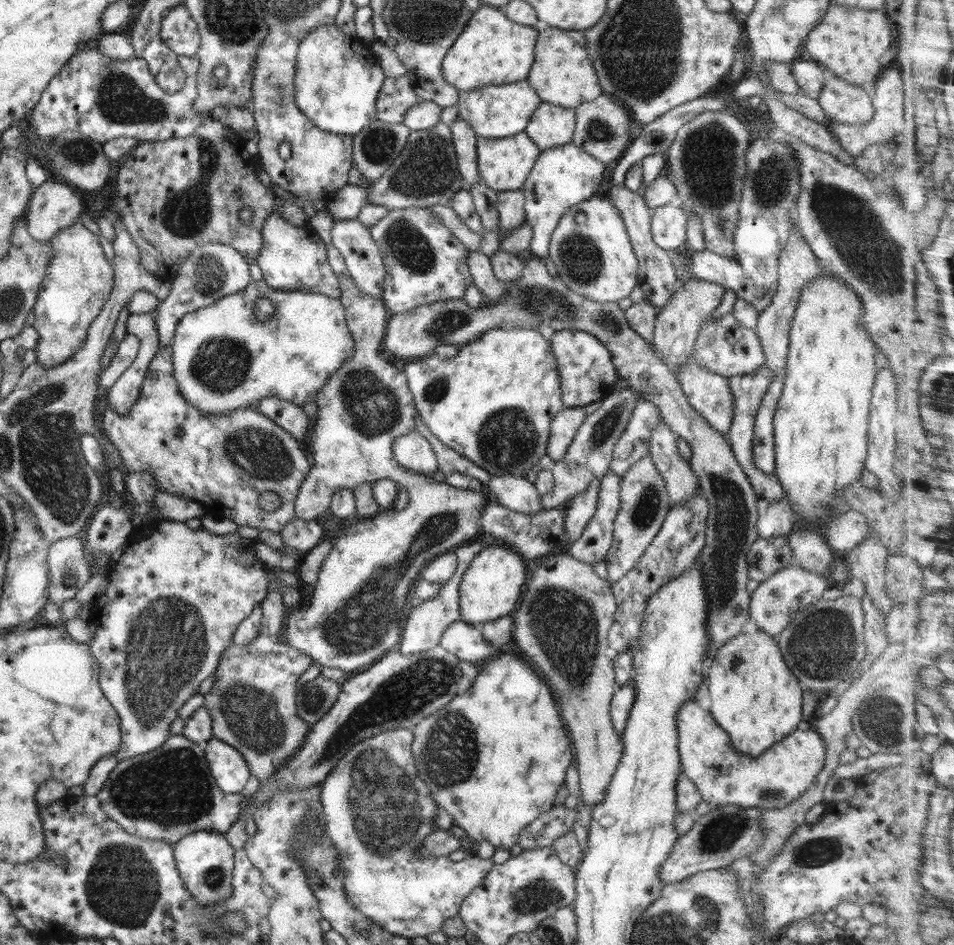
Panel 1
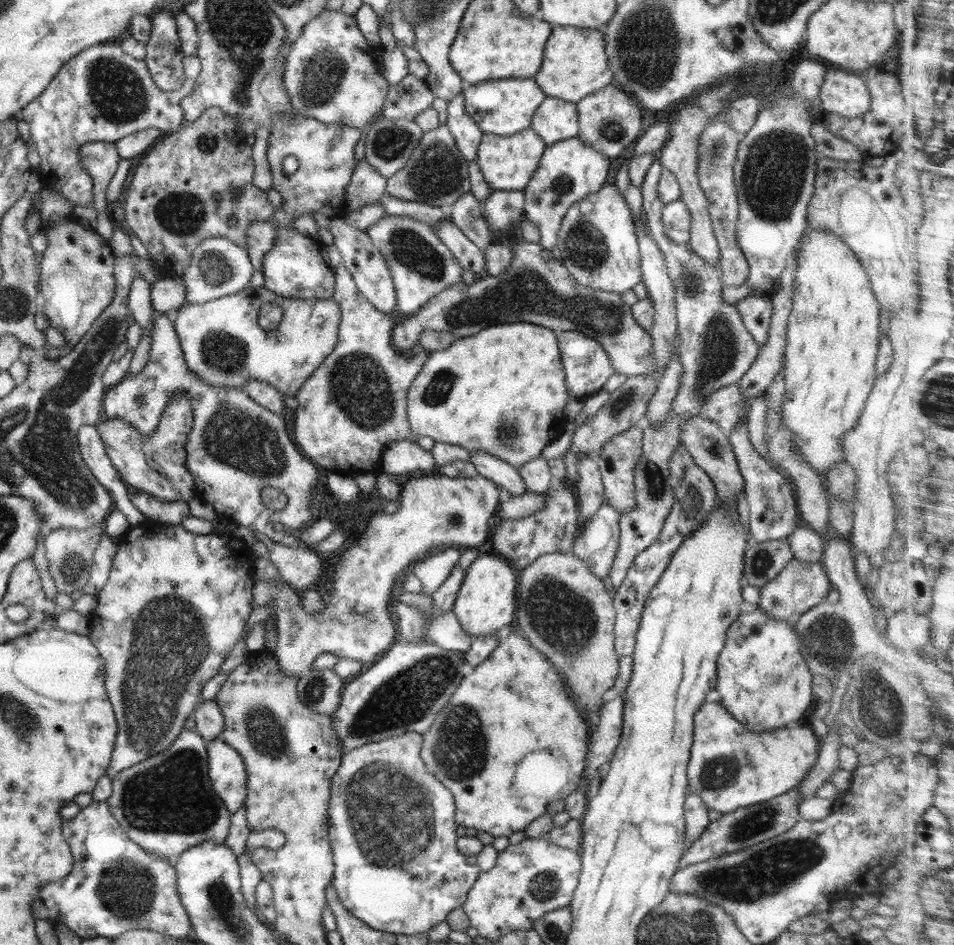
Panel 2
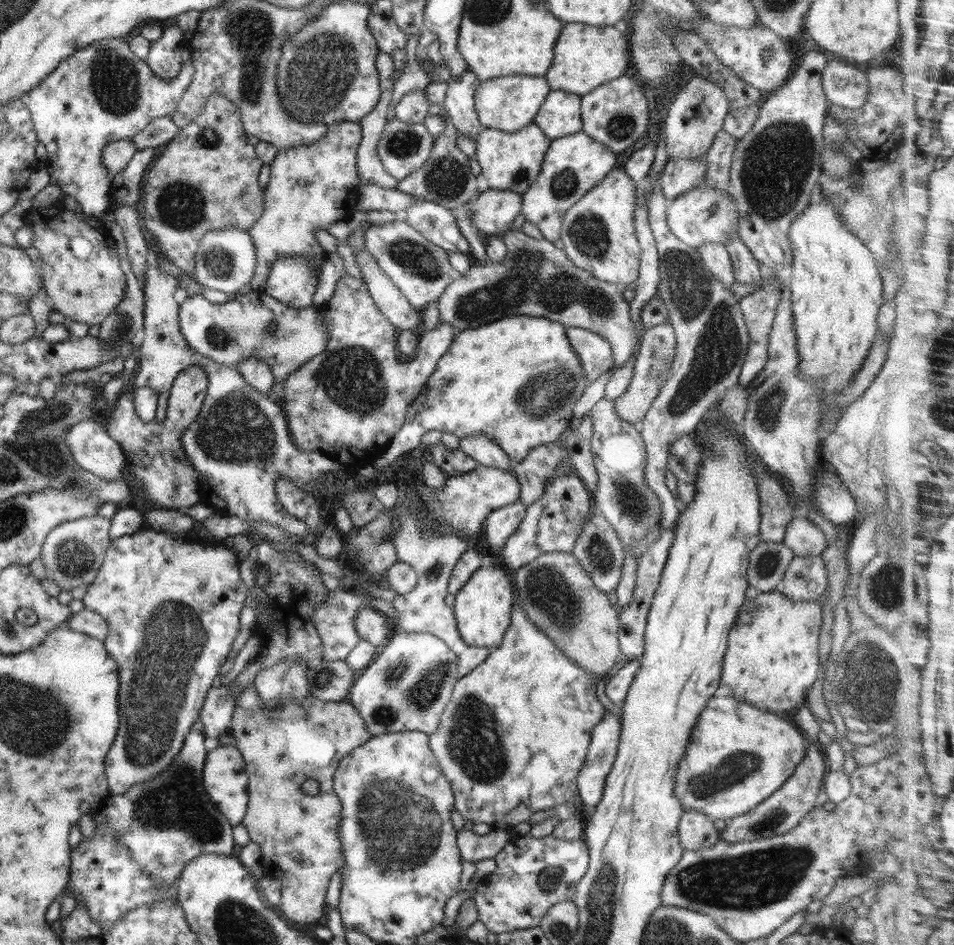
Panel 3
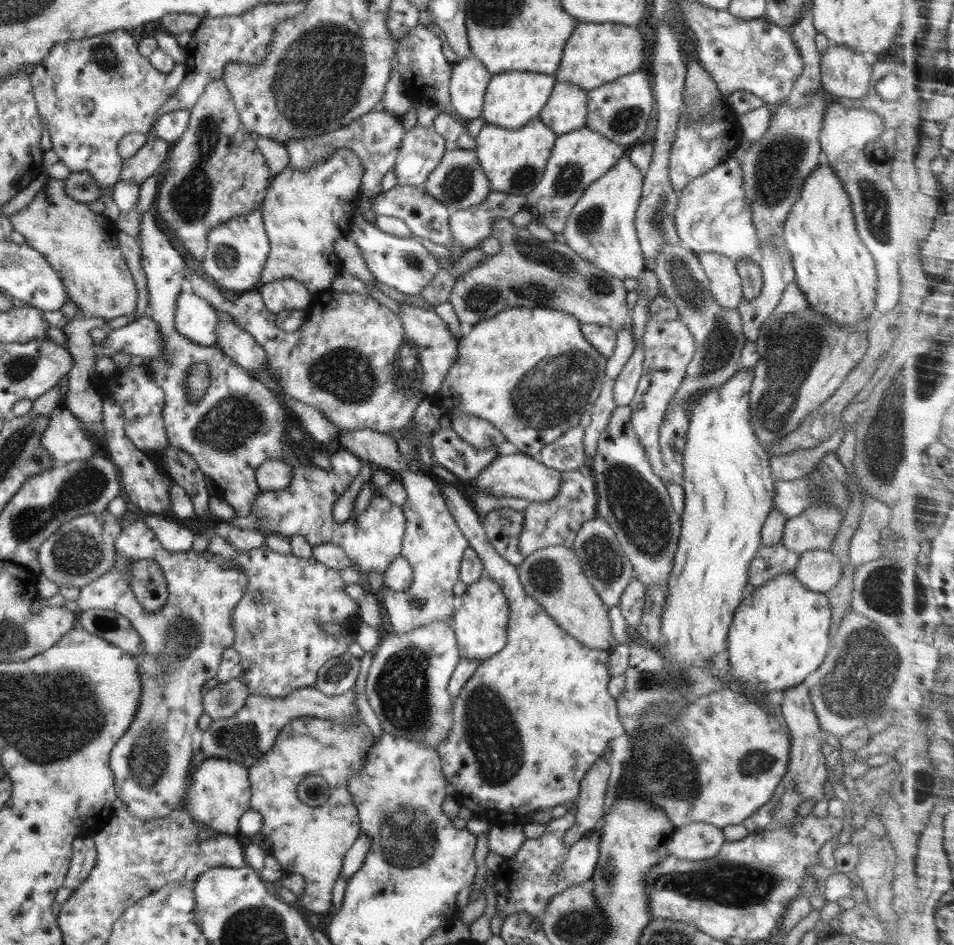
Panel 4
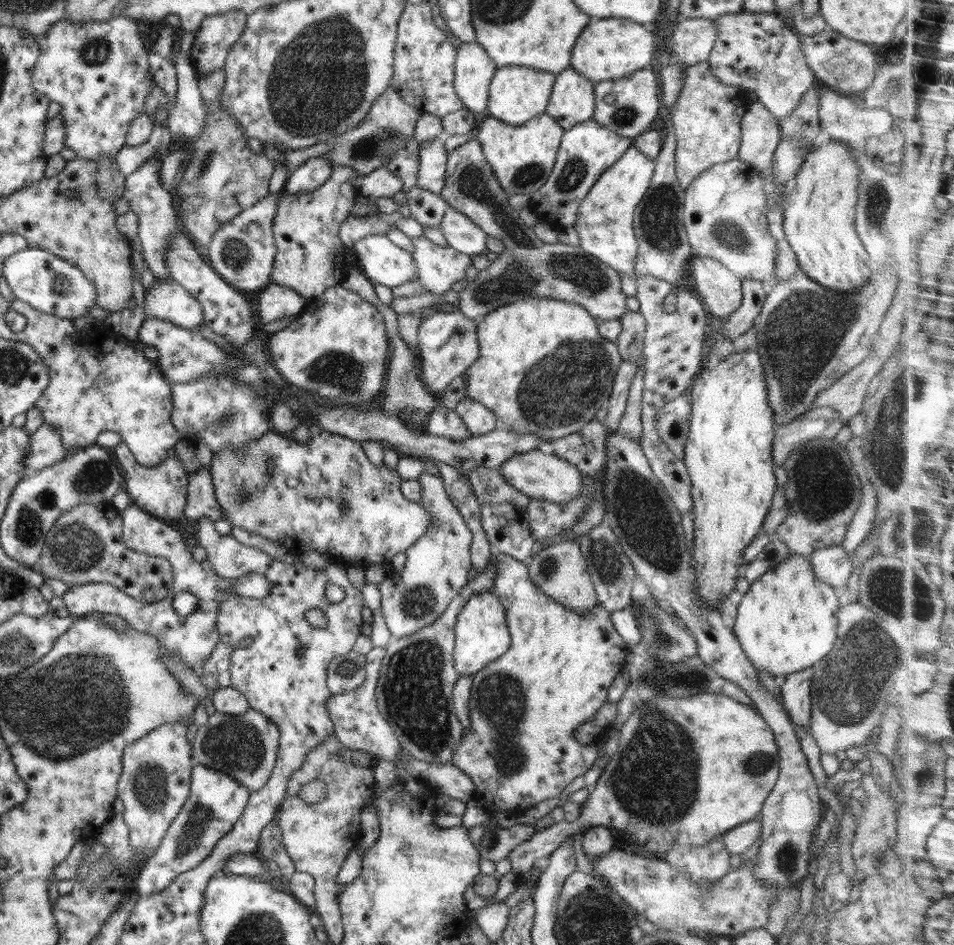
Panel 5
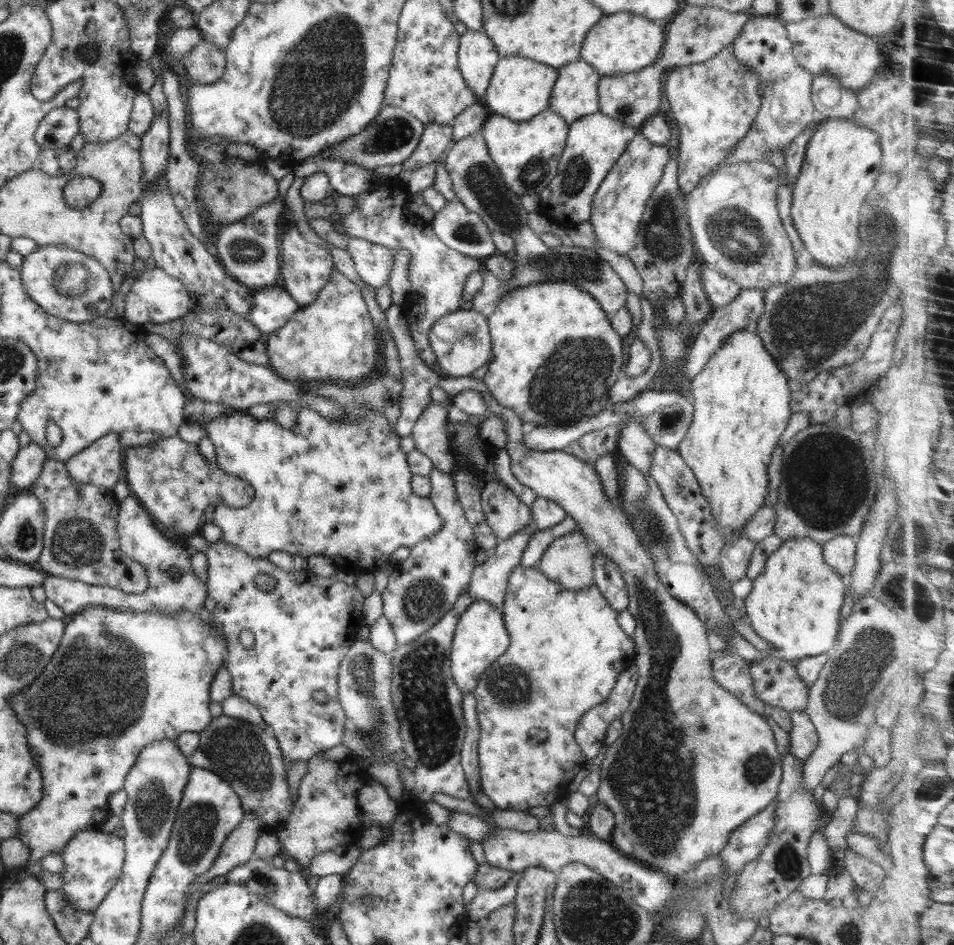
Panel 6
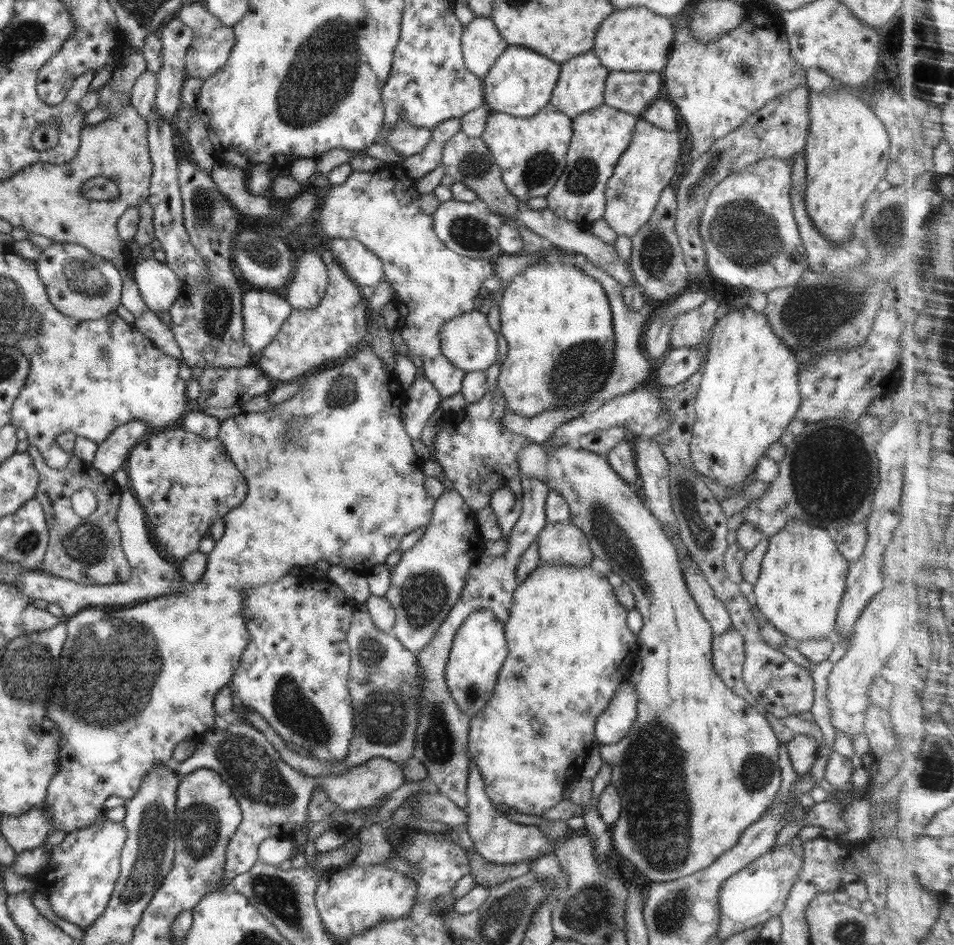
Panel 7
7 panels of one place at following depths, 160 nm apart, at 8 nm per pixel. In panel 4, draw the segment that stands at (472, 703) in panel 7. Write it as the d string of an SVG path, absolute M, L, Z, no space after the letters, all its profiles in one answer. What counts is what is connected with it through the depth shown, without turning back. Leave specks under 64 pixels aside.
M482 576L467 585L462 595L461 608L453 614L451 626L460 656L482 662L506 646L509 604L497 582L488 576Z

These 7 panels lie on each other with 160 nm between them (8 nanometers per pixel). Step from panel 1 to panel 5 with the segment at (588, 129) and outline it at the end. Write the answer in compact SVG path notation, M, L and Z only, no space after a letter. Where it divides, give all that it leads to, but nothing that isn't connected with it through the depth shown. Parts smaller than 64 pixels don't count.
M649 66L619 79L593 83L595 94L593 119L624 138L635 139L639 134L646 132L660 112L658 77L655 66Z

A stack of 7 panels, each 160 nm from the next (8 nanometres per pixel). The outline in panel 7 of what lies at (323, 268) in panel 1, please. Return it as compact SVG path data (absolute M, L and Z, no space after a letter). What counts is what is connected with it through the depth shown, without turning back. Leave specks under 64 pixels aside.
M255 288L242 296L244 338L254 356L258 356L279 334L282 324L292 314L284 296Z

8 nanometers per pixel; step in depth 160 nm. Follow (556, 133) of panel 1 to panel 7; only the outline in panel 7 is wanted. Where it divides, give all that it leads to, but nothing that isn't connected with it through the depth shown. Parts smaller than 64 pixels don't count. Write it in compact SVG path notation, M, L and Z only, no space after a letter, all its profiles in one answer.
M593 51L575 56L566 62L560 63L560 76L554 87L550 104L570 118L576 118L579 114L598 108L604 104L605 80L608 70Z

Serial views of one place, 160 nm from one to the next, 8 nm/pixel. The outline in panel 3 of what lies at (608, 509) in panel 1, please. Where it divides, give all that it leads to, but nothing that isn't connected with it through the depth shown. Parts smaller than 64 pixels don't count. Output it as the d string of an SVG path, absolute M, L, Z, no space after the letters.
M600 512L592 513L585 522L582 533L576 539L574 548L571 550L571 553L586 571L586 574L590 575L593 583L610 597L614 595L614 590L620 582L625 552L620 537Z

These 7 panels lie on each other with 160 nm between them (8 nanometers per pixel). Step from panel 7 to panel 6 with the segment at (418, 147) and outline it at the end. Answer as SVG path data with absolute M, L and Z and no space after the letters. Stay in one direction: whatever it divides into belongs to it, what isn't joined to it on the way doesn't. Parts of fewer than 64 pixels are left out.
M384 104L362 132L336 143L332 148L321 150L320 153L325 159L332 157L346 161L351 158L356 165L374 172L380 166L403 164L417 148L424 129L423 122L414 115L398 107Z

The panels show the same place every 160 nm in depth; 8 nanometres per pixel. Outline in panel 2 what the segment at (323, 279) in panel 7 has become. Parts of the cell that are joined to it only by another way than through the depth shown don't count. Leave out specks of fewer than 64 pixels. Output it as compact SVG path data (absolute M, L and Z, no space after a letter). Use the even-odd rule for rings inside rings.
M297 114L293 123L285 123L280 119L273 122L266 153L273 176L273 188L282 195L283 205L268 220L247 228L246 251L254 270L262 271L262 258L272 250L278 227L293 228L293 220L298 215L312 216L312 212L322 213L329 219L344 217L348 213L343 196L357 165L354 148L362 138L362 133L358 128L345 124L324 124L301 114ZM285 156L296 156L299 166L295 173L284 173L282 160Z

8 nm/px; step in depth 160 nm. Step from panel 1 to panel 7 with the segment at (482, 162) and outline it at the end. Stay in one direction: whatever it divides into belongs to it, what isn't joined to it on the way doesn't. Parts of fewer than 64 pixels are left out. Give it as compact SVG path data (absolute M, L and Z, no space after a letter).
M552 104L528 118L495 111L487 118L484 132L479 137L500 167L506 188L522 205L532 197L545 197L566 170L566 157L573 135L572 121Z

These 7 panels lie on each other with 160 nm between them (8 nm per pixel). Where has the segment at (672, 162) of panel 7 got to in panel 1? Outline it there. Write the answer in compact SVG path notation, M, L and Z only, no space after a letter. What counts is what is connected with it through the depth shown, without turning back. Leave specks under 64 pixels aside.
M594 194L562 215L551 234L550 260L570 291L596 302L618 302L630 297L638 285L638 259L622 215L602 195Z

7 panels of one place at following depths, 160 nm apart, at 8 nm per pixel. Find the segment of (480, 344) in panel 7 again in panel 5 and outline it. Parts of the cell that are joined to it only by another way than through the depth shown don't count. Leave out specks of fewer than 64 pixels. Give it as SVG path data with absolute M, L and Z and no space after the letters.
M438 312L422 320L417 333L417 348L421 358L420 379L428 393L440 396L452 380L462 376L479 357L478 321L464 317L462 312Z

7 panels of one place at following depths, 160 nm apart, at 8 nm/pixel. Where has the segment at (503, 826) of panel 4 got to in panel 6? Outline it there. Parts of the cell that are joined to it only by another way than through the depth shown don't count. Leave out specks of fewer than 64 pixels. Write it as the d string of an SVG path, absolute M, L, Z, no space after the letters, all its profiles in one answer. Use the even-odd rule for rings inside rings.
M391 303L386 311L388 330L396 343L402 372L399 402L401 413L396 421L395 432L400 437L411 436L414 423L425 404L433 401L430 391L434 387L444 390L450 398L464 390L478 391L491 414L499 414L505 424L505 449L511 458L511 473L521 482L523 489L530 488L538 497L557 502L568 515L577 520L578 531L592 539L598 549L597 553L616 563L624 577L629 594L627 609L636 620L633 636L634 665L639 677L631 705L619 718L623 724L622 732L618 740L608 746L599 767L600 783L594 796L598 799L598 805L606 805L614 815L611 836L616 849L631 858L645 860L647 866L672 879L682 879L698 861L718 855L734 829L776 800L778 785L782 782L782 768L772 728L763 716L750 710L749 706L714 680L712 651L708 645L706 627L694 610L676 600L659 581L653 558L647 548L642 546L636 531L630 527L623 508L605 495L592 463L576 458L568 450L542 451L528 448L523 443L522 428L525 422L513 410L498 404L489 394L482 379L474 379L472 376L442 377L437 370L425 364L416 352L416 345L402 310L403 305ZM668 796L674 796L674 804L666 800ZM520 873L512 876L502 888L480 889L470 902L465 903L465 911L469 920L487 919L495 910L506 906L509 902L513 902L517 893L518 881L520 881Z

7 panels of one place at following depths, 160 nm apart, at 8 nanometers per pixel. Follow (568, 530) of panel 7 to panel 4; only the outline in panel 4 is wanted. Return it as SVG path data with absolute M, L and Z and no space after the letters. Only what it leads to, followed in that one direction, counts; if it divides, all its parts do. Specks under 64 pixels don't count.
M548 546L542 548L534 554L525 557L522 564L516 567L520 582L526 594L542 605L542 608L556 621L556 624L563 632L567 632L580 644L587 646L587 648L593 648L594 650L598 648L600 650L610 649L610 652L612 652L618 642L613 635L613 626L608 614L609 607L602 602L602 599L586 578L581 567L581 562L579 561L579 556L572 548L566 548L565 546Z

